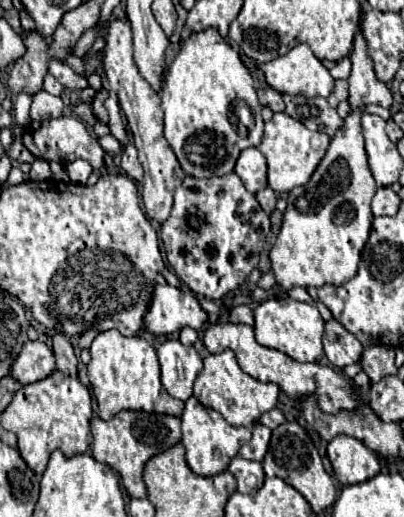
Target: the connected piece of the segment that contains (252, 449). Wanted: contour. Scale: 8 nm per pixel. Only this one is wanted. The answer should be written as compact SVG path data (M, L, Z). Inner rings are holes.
M257 423L253 427L253 439L249 443L241 445L239 455L243 459L249 459L249 461L263 461L263 457L267 453L267 447L269 447L269 437L271 437L271 429Z

